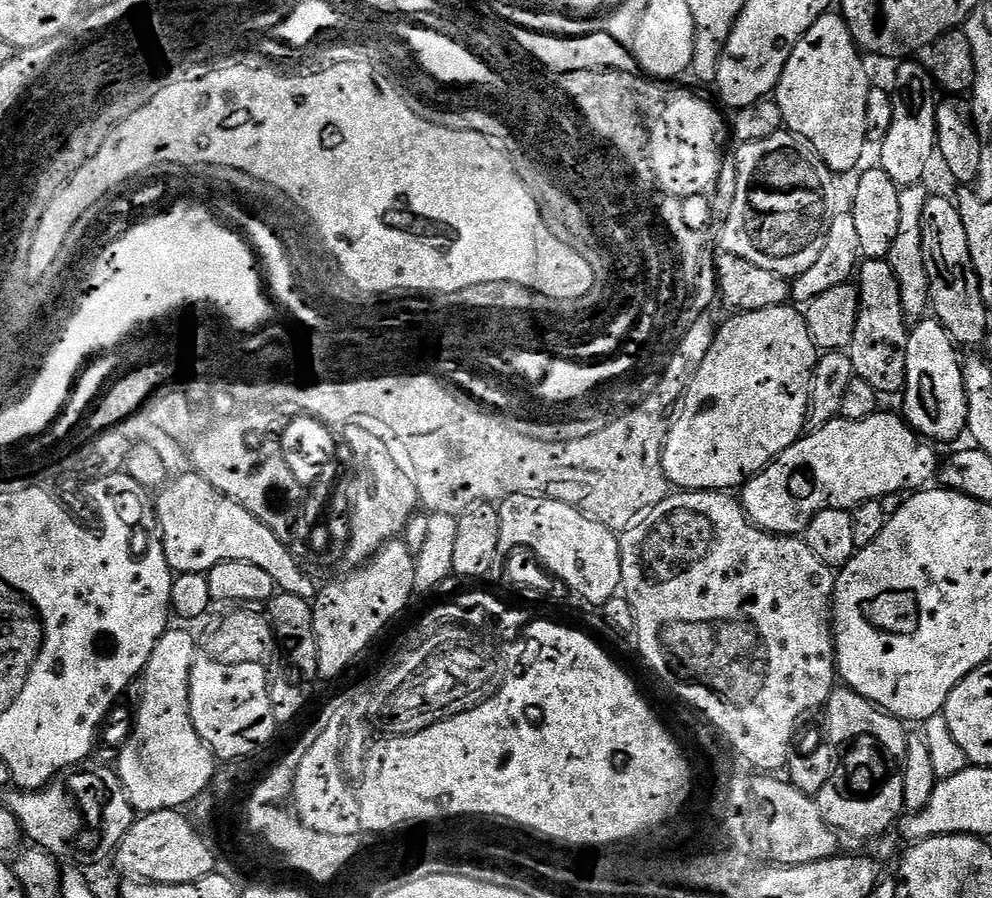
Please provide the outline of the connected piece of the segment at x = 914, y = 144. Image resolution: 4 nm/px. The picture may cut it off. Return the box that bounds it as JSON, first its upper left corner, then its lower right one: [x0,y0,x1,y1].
[879,58,938,186]

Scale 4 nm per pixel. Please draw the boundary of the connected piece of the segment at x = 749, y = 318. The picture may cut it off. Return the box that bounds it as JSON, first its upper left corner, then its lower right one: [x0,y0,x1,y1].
[663,306,818,489]

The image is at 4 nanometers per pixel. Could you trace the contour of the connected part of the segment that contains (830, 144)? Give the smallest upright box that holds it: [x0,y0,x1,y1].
[774,10,870,174]

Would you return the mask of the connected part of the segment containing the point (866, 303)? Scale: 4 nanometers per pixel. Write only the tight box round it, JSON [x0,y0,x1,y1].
[846,259,910,394]

